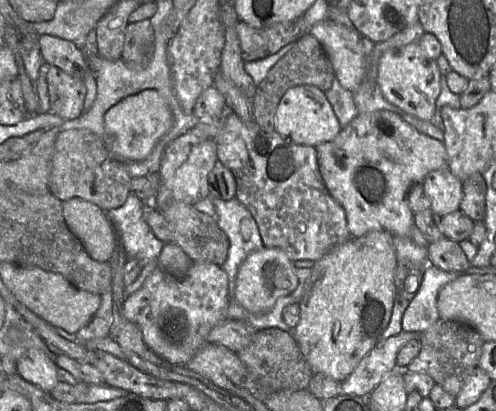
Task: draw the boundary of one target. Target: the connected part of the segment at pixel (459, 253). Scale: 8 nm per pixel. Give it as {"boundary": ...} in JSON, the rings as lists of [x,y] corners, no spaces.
{"boundary":[[[448,238],[429,243],[428,264],[447,272],[466,271],[472,267],[460,245]]]}

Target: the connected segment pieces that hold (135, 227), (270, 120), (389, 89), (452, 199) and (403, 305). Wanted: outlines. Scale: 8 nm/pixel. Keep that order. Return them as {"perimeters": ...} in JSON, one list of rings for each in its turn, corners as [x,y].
{"perimeters":[[[[130,192],[126,202],[122,206],[106,212],[121,247],[129,259],[136,259],[139,262],[142,268],[141,272],[148,263],[157,262],[164,244],[153,234],[153,231],[146,223],[143,216],[144,204],[143,200]]],[[[310,32],[301,35],[257,85],[252,99],[253,121],[264,130],[274,130],[276,108],[288,89],[299,85],[312,85],[325,92],[331,88],[334,79],[334,70],[321,44]]],[[[419,43],[385,52],[378,64],[377,85],[386,101],[421,120],[431,122],[436,100],[441,92],[441,73],[435,60],[429,58]]],[[[449,168],[430,172],[423,181],[423,188],[430,200],[430,209],[440,217],[460,210],[462,182]]],[[[398,264],[394,272],[395,296],[391,318],[380,337],[385,341],[402,331],[402,317],[413,297],[417,293],[424,271],[409,269]]]]}

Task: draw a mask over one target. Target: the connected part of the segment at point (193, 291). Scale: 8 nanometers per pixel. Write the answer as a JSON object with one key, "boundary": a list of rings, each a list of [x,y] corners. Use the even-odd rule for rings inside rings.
{"boundary":[[[194,262],[182,278],[176,278],[158,266],[142,287],[124,299],[124,318],[136,323],[145,345],[158,357],[176,365],[186,365],[207,344],[209,331],[227,320],[228,278],[214,263]]]}

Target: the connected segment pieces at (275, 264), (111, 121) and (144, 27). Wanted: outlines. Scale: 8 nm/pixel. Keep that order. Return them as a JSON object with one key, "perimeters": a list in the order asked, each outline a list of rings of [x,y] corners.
{"perimeters":[[[[263,247],[253,251],[239,267],[235,297],[237,301],[251,313],[261,313],[271,309],[276,301],[292,293],[299,284],[299,279],[294,272],[296,268],[286,252],[279,248]]],[[[153,89],[124,98],[104,115],[105,143],[119,161],[142,161],[173,126],[173,116],[164,98]]],[[[150,19],[127,25],[121,59],[130,69],[144,69],[153,57],[155,37]]]]}

